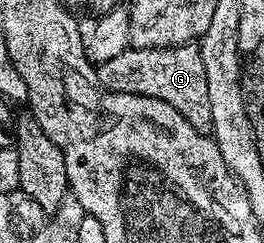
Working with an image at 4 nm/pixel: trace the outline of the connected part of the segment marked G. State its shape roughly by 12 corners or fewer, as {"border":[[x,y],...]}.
{"border":[[199,47],[136,49],[99,65],[109,92],[170,102],[212,131]]}

